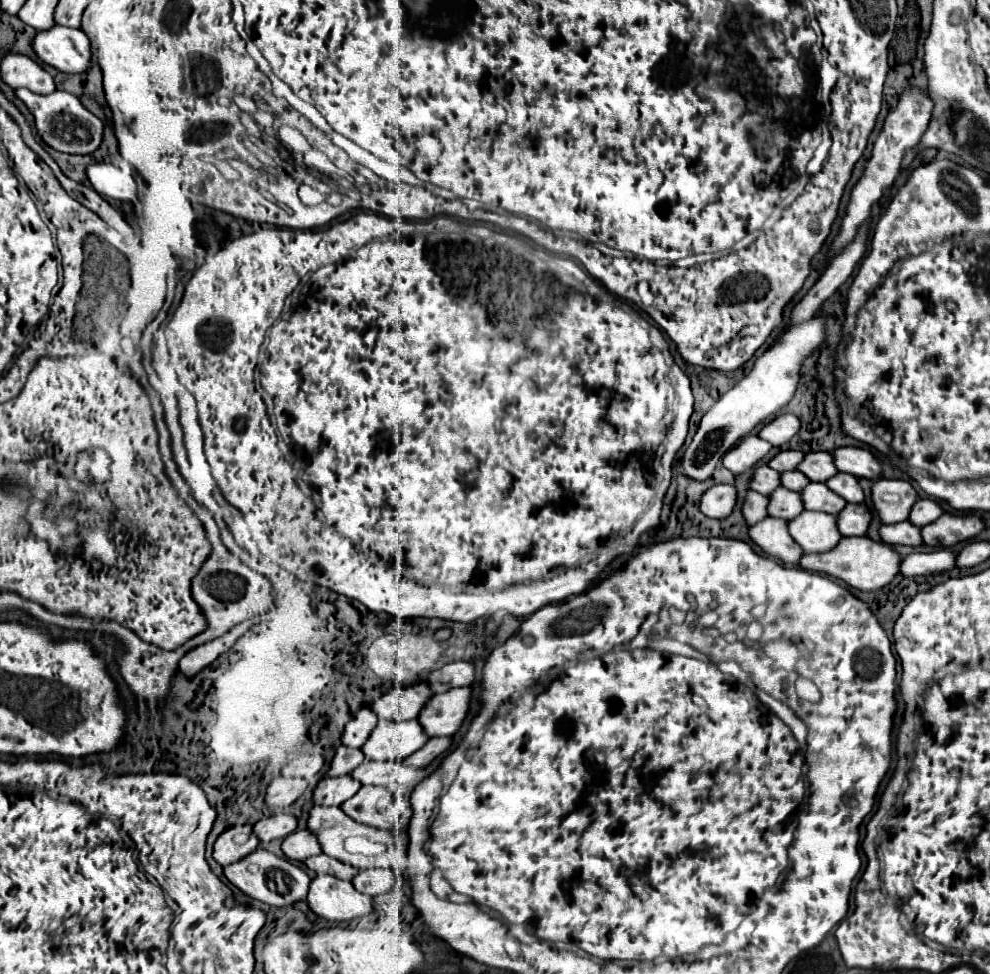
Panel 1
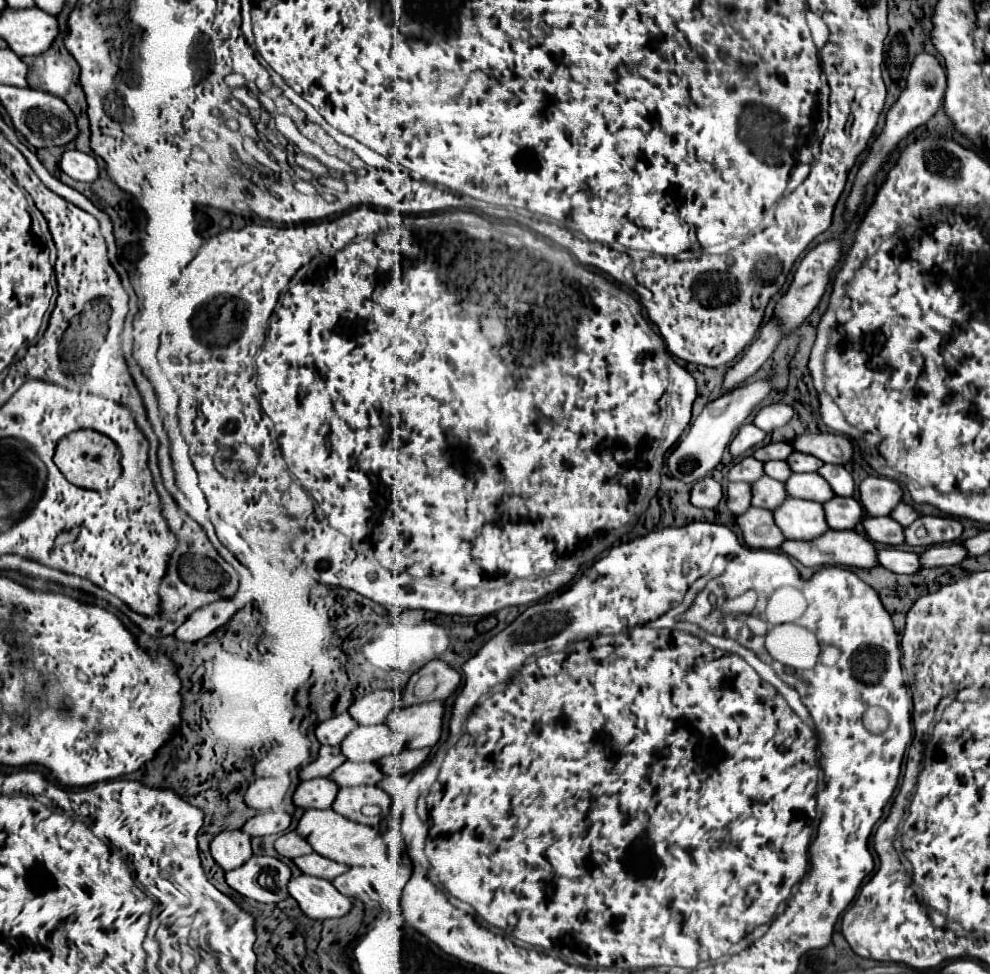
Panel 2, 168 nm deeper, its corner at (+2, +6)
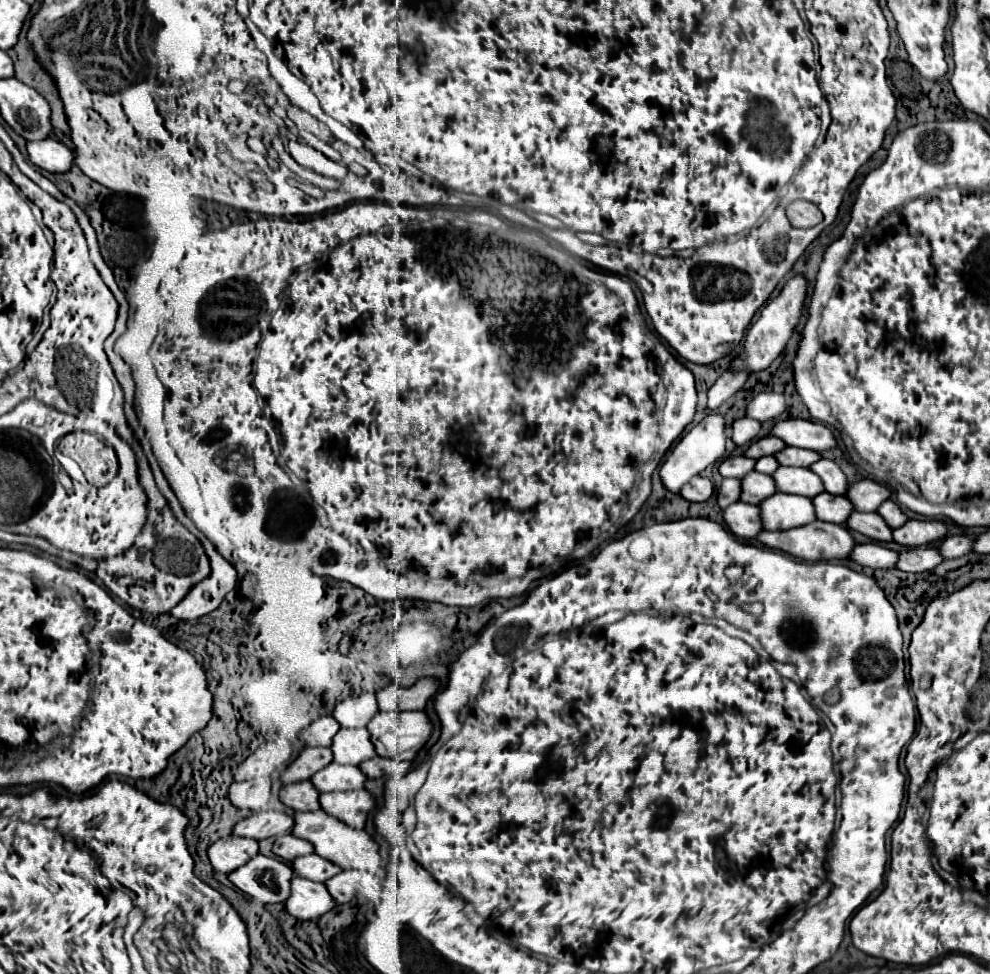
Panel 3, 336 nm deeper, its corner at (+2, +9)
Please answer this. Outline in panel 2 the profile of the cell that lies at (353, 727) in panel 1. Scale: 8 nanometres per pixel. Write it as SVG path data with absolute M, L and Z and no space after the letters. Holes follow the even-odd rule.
M343 712L339 716L333 716L333 718L325 720L325 722L321 722L317 726L317 730L315 730L315 736L317 736L317 740L319 740L321 746L333 746L333 748L339 748L341 750L341 740L353 728L355 728L355 720L347 712Z

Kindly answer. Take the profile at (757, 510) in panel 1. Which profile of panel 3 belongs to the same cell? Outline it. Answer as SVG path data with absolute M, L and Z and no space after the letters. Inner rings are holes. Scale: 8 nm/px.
M723 479L717 495L717 503L721 509L727 509L731 503L739 501L741 497L741 481L739 479Z

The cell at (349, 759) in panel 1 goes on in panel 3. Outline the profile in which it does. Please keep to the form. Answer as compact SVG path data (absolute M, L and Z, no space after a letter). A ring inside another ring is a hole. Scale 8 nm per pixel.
M307 747L299 753L295 761L289 763L289 767L281 775L281 781L283 785L289 785L289 783L311 779L317 771L327 767L331 761L333 761L333 751L329 747Z

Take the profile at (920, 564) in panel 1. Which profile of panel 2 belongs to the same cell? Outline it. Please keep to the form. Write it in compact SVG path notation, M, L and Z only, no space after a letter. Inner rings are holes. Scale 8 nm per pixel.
M883 548L877 552L877 558L883 568L887 568L895 574L915 574L921 568L919 554L915 554L915 552Z

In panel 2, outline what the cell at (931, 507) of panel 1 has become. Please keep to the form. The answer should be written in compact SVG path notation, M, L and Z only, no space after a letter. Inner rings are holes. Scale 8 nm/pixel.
M901 502L889 516L891 516L895 522L899 522L903 528L907 528L909 524L913 524L913 522L919 518L919 514L917 514L909 504L905 504L905 502Z

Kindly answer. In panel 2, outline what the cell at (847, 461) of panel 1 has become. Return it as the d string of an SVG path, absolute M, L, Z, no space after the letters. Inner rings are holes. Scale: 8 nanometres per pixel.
M799 434L789 442L797 452L811 454L829 464L845 464L853 456L853 446L839 434Z

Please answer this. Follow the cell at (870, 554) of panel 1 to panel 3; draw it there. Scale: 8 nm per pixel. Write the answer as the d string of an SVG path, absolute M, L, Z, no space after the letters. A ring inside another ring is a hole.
M809 523L803 527L795 527L789 531L765 531L759 535L759 541L771 549L785 551L801 561L831 561L831 559L849 559L855 543L853 533L845 525L835 525L835 523Z

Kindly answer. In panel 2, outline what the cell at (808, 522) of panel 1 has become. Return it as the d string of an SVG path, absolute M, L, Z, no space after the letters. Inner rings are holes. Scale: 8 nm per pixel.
M787 498L781 506L775 508L773 520L789 540L813 540L829 528L823 506L809 500Z

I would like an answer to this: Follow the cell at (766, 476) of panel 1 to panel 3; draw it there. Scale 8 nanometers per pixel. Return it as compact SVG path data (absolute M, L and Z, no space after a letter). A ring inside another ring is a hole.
M739 455L739 457L729 457L725 459L721 465L719 465L719 473L723 477L737 477L737 479L743 479L749 471L753 471L755 467L755 459L749 459L745 455Z

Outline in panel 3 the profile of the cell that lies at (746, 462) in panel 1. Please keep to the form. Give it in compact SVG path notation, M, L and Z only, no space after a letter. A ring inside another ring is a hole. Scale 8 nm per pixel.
M743 417L743 419L737 419L733 423L733 443L735 445L749 445L761 431L761 423L755 421L755 419L749 419L749 417Z

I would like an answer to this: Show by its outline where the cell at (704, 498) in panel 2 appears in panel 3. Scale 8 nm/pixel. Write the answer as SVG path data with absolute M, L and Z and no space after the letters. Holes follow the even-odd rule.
M695 477L691 479L691 483L687 483L683 489L681 489L681 495L687 499L687 501L707 501L711 495L713 495L713 481L707 479L707 477Z

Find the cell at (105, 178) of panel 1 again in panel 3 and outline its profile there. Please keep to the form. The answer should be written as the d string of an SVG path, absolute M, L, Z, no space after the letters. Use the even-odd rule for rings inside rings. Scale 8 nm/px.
M55 139L43 143L27 143L31 163L49 173L69 173L75 167L75 153Z

